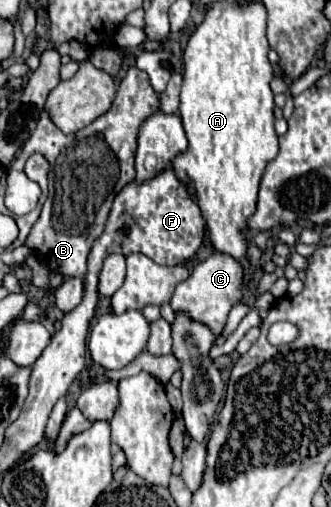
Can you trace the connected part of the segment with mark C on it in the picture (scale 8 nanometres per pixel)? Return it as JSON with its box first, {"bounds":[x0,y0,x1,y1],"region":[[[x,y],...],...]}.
{"bounds":[171,251,245,335],"region":[[[215,251],[205,261],[197,263],[195,269],[191,271],[191,275],[177,285],[173,299],[171,299],[171,307],[183,309],[183,313],[191,313],[191,317],[195,317],[195,321],[203,321],[205,325],[209,325],[209,329],[215,335],[221,335],[231,307],[235,303],[239,303],[243,297],[243,287],[245,287],[243,263],[227,253]]]}

